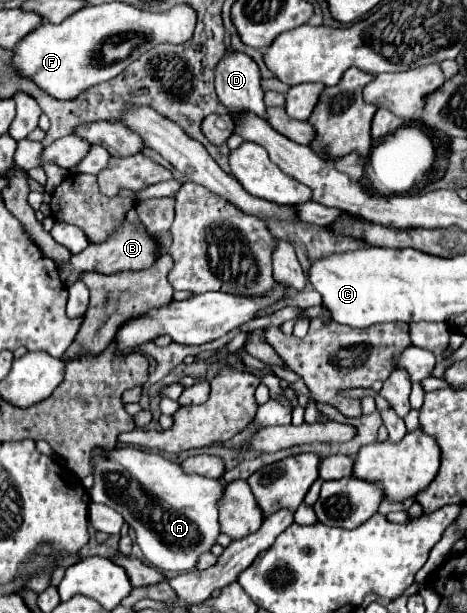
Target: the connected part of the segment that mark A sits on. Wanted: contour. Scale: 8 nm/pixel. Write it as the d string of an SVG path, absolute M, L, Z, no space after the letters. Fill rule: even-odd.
M118 446L110 450L110 454L104 454L100 448L94 448L90 462L94 476L94 486L90 488L92 502L106 504L126 518L126 522L136 530L136 542L142 554L150 560L154 568L188 572L190 568L194 568L196 558L212 548L216 536L220 534L216 502L222 496L222 486L218 480L204 478L198 474L184 474L180 464L166 460L156 452L146 452L130 446Z

